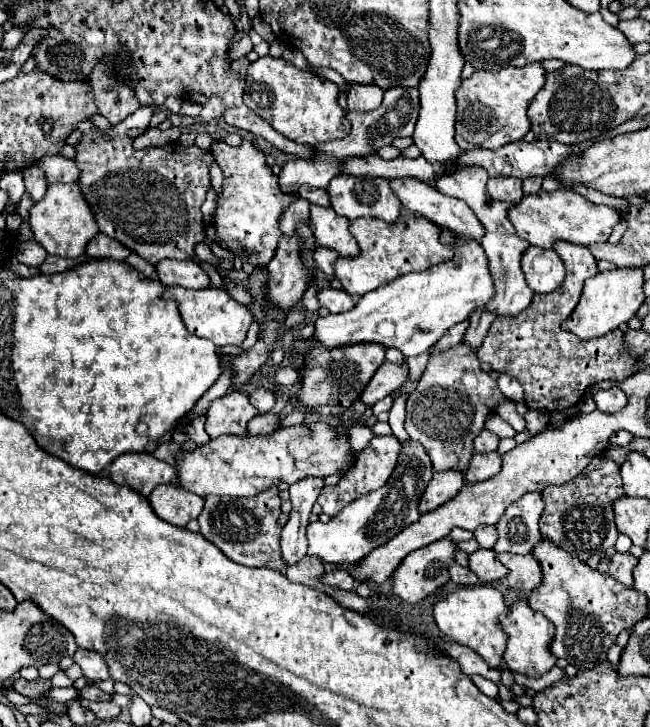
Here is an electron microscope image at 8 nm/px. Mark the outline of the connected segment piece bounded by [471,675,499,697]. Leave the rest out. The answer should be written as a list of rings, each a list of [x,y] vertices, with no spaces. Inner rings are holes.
[[[472,675],[471,679],[473,679],[473,683],[475,683],[483,693],[487,693],[489,697],[497,697],[499,689],[497,689],[497,685],[495,685],[493,681],[489,681],[489,679],[485,679],[485,677],[481,675]]]

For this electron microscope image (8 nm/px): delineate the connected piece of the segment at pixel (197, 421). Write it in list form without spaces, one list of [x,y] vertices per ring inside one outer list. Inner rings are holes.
[[[205,415],[195,417],[195,419],[191,419],[191,421],[183,419],[179,427],[183,427],[183,429],[189,433],[189,439],[195,441],[199,447],[203,447],[203,443],[209,443],[209,441],[211,441],[211,437],[205,433]]]

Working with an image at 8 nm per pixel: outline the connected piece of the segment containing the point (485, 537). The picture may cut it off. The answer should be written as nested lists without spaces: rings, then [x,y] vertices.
[[[493,525],[477,527],[477,529],[473,531],[473,535],[475,535],[475,539],[479,541],[479,545],[481,545],[483,549],[493,549],[495,539],[497,539],[497,531],[495,531],[495,527],[493,527]]]

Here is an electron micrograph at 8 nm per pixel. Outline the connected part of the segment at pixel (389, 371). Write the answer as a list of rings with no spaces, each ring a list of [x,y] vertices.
[[[385,361],[383,367],[379,367],[379,371],[375,371],[371,383],[367,385],[367,389],[361,395],[361,401],[365,405],[375,405],[379,399],[383,399],[385,395],[389,395],[393,389],[399,389],[409,377],[409,367],[407,363],[389,363]]]

